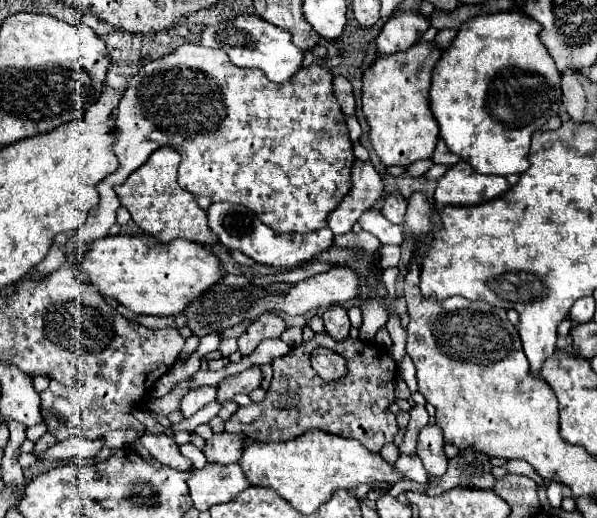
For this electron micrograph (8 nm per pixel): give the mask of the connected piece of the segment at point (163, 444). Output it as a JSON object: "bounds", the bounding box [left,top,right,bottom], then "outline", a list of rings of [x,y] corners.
{"bounds":[140,433,192,471],"outline":[[[144,433],[140,437],[140,441],[144,443],[144,447],[154,455],[154,459],[158,459],[162,465],[168,465],[172,469],[178,471],[186,471],[192,467],[192,461],[186,459],[180,451],[178,445],[172,437],[168,435],[152,435],[152,433]]]}

